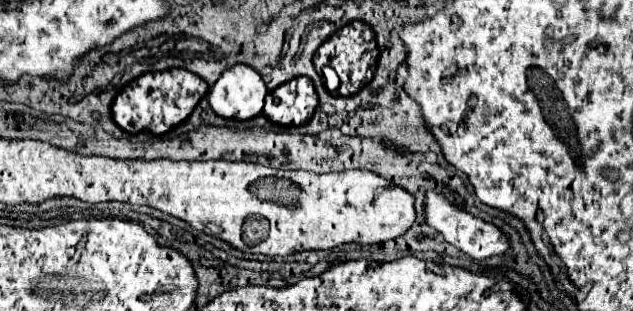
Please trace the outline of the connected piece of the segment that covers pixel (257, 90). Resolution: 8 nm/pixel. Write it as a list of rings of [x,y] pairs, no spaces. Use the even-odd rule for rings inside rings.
[[[238,63],[226,69],[208,91],[208,103],[220,117],[252,119],[260,115],[268,89],[252,67]]]

